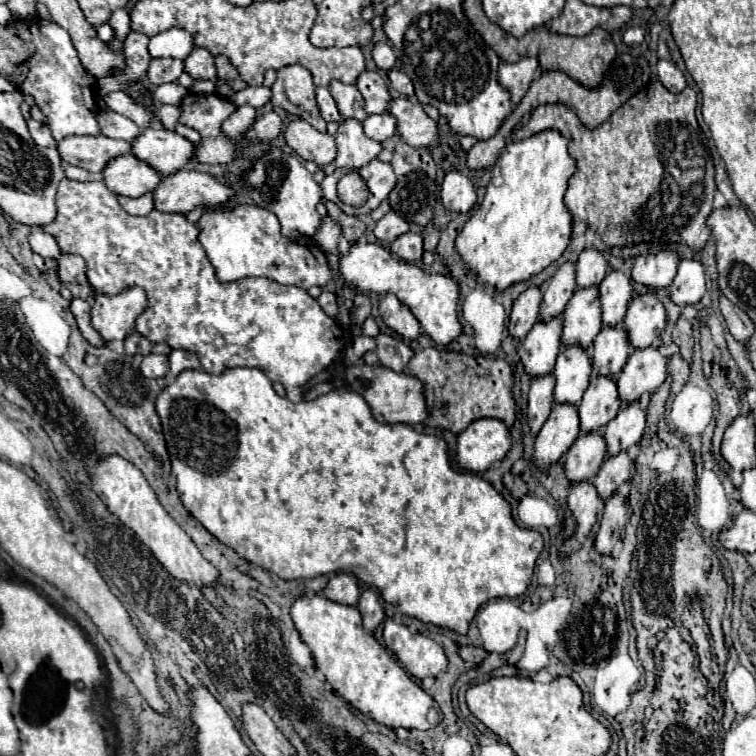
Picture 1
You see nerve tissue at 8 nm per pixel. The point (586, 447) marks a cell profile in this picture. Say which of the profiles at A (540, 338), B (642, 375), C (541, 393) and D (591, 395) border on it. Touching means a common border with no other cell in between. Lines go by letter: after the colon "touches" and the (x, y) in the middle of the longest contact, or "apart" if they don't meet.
A: apart
B: apart
C: apart
D: touches (591, 430)

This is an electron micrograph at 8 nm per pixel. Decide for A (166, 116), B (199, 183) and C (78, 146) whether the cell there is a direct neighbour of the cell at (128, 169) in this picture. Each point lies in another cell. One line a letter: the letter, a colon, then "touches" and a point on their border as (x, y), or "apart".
A: apart
B: touches (157, 184)
C: touches (114, 158)

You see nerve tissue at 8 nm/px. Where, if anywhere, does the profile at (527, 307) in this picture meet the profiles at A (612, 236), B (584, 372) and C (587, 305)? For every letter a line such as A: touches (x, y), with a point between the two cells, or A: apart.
A: apart
B: apart
C: apart

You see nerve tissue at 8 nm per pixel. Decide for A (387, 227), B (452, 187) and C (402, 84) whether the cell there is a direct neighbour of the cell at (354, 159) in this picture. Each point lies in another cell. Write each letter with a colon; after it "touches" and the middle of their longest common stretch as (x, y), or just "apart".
A: apart
B: apart
C: apart

